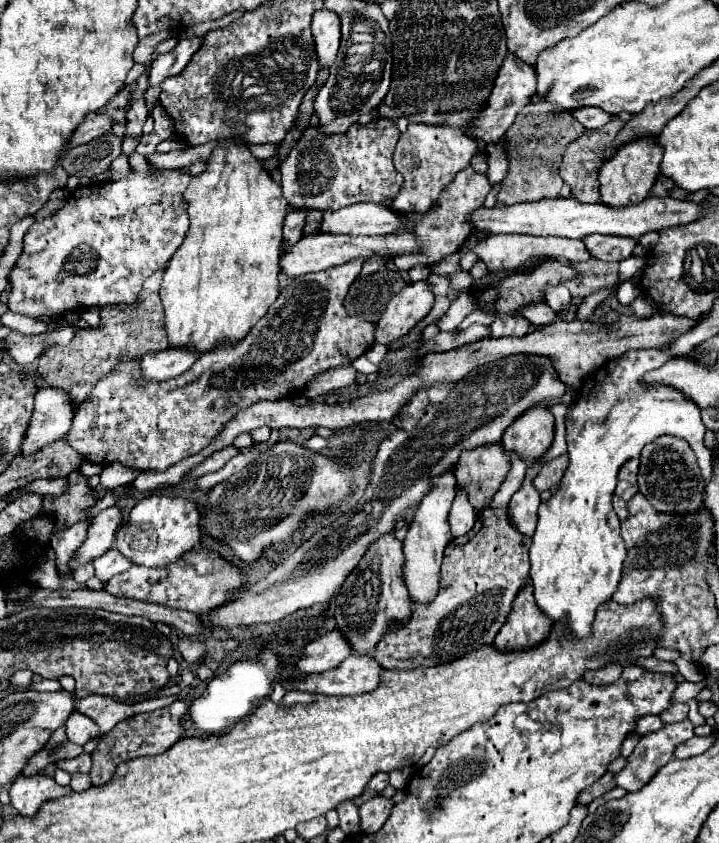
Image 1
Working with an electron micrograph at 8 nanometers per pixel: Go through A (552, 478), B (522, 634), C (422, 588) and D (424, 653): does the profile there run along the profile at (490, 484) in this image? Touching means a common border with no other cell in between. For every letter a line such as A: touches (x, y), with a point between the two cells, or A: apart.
A: apart
B: apart
C: touches (455, 480)
D: touches (500, 484)

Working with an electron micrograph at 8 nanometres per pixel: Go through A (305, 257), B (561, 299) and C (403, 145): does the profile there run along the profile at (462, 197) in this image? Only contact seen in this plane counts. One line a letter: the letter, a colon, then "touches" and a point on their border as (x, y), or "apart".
A: touches (411, 253)
B: apart
C: touches (446, 188)

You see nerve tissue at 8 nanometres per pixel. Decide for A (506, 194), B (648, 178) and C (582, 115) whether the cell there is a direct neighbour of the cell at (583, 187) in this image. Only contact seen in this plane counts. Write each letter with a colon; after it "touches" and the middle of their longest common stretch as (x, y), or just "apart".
A: touches (562, 156)
B: touches (598, 181)
C: touches (607, 123)

